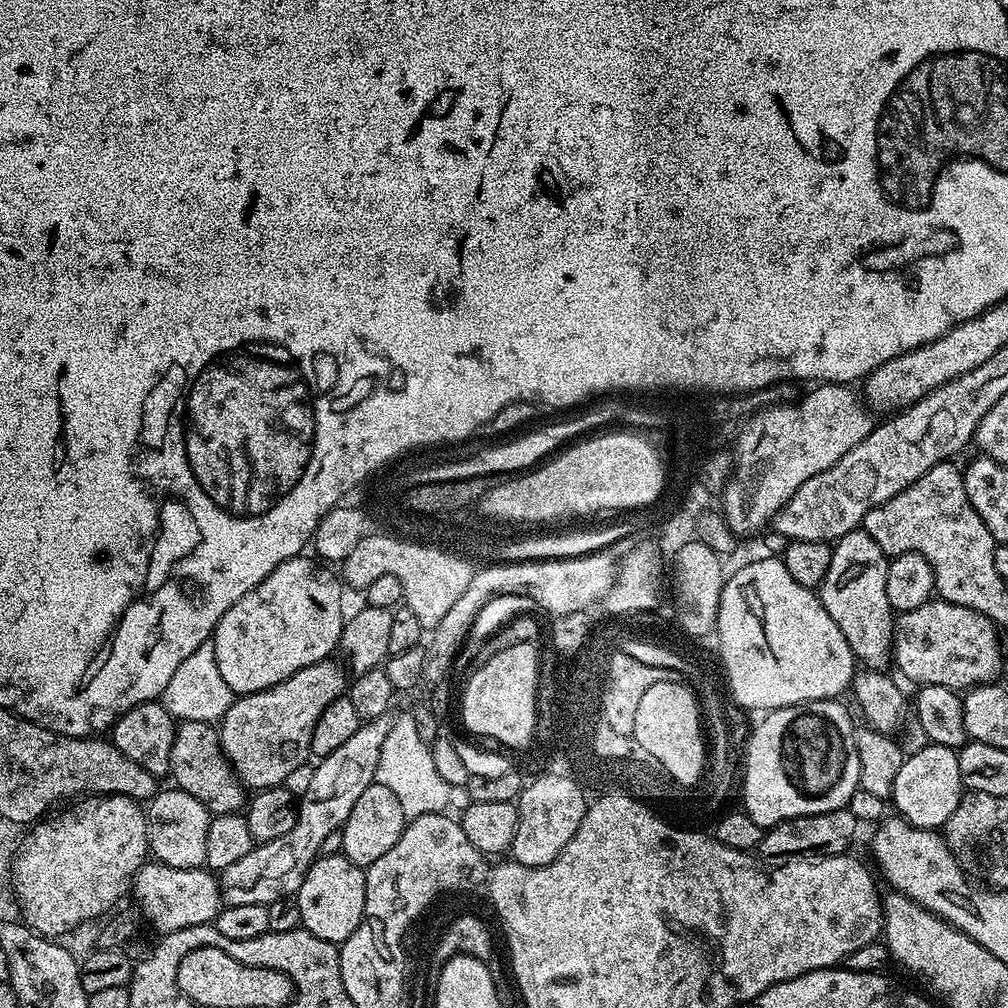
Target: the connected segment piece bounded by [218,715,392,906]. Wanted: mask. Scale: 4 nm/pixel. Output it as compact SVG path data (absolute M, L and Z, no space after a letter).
M387 715L361 723L360 728L354 730L354 735L343 746L338 746L338 750L334 750L334 754L323 757L313 767L310 786L298 800L294 830L282 834L282 838L274 838L265 844L256 844L250 850L250 854L246 854L246 858L234 862L234 866L226 866L219 873L220 898L225 905L247 906L254 902L269 904L283 896L295 897L310 866L320 856L323 840L330 833L343 829L346 818L350 818L350 810L354 810L354 806L358 802L359 796L366 790L366 786L376 783L378 758L382 758L382 746L390 734L391 725L392 720Z

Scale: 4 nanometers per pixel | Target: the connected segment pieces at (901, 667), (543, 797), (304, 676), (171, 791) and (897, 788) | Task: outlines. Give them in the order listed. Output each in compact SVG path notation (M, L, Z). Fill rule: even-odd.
M939 598L927 600L922 606L918 606L918 610L910 610L909 612L901 612L895 617L894 631L892 634L892 660L894 661L894 668L901 672L908 680L913 680L913 685L923 686L929 684L930 686L946 686L947 688L954 688L957 690L967 690L969 688L976 688L979 684L990 684L999 681L1000 676L1000 640L998 637L998 629L993 624L990 618L986 618L978 610L970 610L966 606L958 606L951 604Z
M544 774L533 784L525 783L516 804L516 829L510 849L513 861L527 868L550 866L564 853L570 838L578 830L589 801L572 785L549 783Z
M335 659L319 660L314 666L306 666L295 672L290 678L278 682L261 692L250 692L235 697L224 717L218 722L220 733L220 749L223 750L228 763L236 771L236 777L248 790L274 788L283 785L284 779L298 766L309 763L312 750L314 726L318 726L318 718L330 702L345 695L345 669L335 664Z
M169 786L168 789L157 791L156 795L146 804L148 818L148 850L159 863L175 868L199 868L206 858L206 830L210 813L198 798L186 794L181 788Z
M928 742L924 748L911 753L894 778L890 804L897 808L899 819L918 828L943 829L945 822L958 810L958 802L965 795L962 774L958 768L957 749Z

